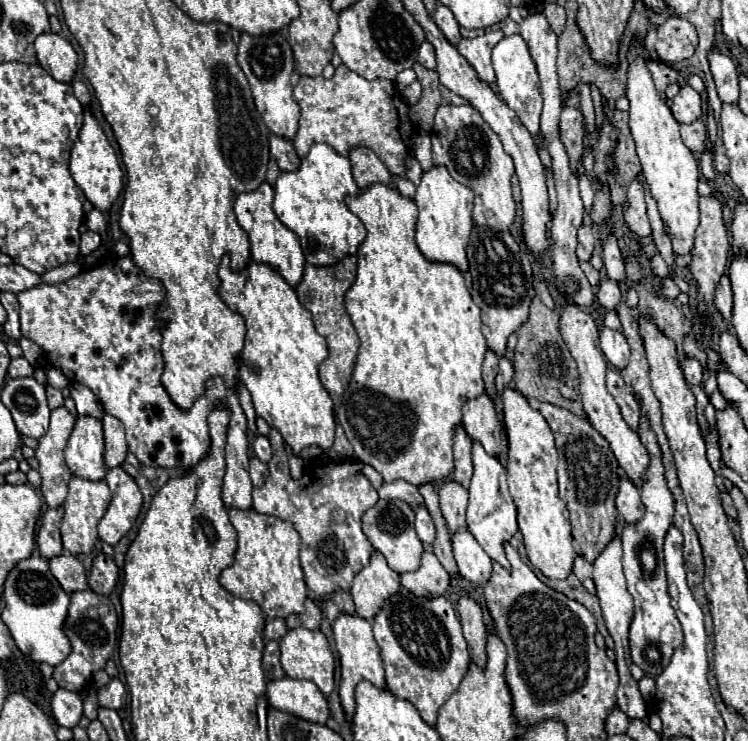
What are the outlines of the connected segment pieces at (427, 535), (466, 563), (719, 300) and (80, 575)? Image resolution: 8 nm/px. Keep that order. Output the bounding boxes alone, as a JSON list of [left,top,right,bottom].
[[414,505,436,543],[452,531,492,585],[714,275,732,321],[50,553,88,593]]

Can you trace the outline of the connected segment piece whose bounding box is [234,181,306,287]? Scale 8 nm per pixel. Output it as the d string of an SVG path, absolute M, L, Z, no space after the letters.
M264 181L256 191L240 193L234 201L234 213L238 217L240 227L250 237L250 253L256 263L266 263L274 267L292 287L296 287L304 273L304 253L300 249L300 243L296 239L296 233L292 233L274 213L272 209L274 201L274 189Z

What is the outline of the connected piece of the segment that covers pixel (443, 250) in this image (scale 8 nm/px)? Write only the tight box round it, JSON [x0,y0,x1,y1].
[414,165,474,271]

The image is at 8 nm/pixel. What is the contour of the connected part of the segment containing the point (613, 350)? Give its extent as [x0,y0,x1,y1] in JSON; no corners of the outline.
[600,327,630,369]

